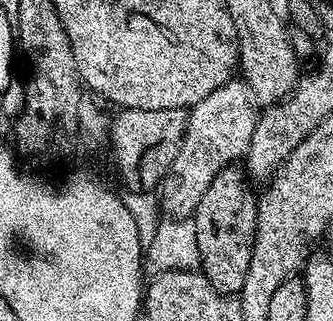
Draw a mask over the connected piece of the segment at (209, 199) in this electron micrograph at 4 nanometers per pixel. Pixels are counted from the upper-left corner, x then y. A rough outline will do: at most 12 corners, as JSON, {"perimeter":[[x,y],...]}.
{"perimeter":[[241,167],[212,179],[192,215],[197,263],[239,292],[258,202]]}

